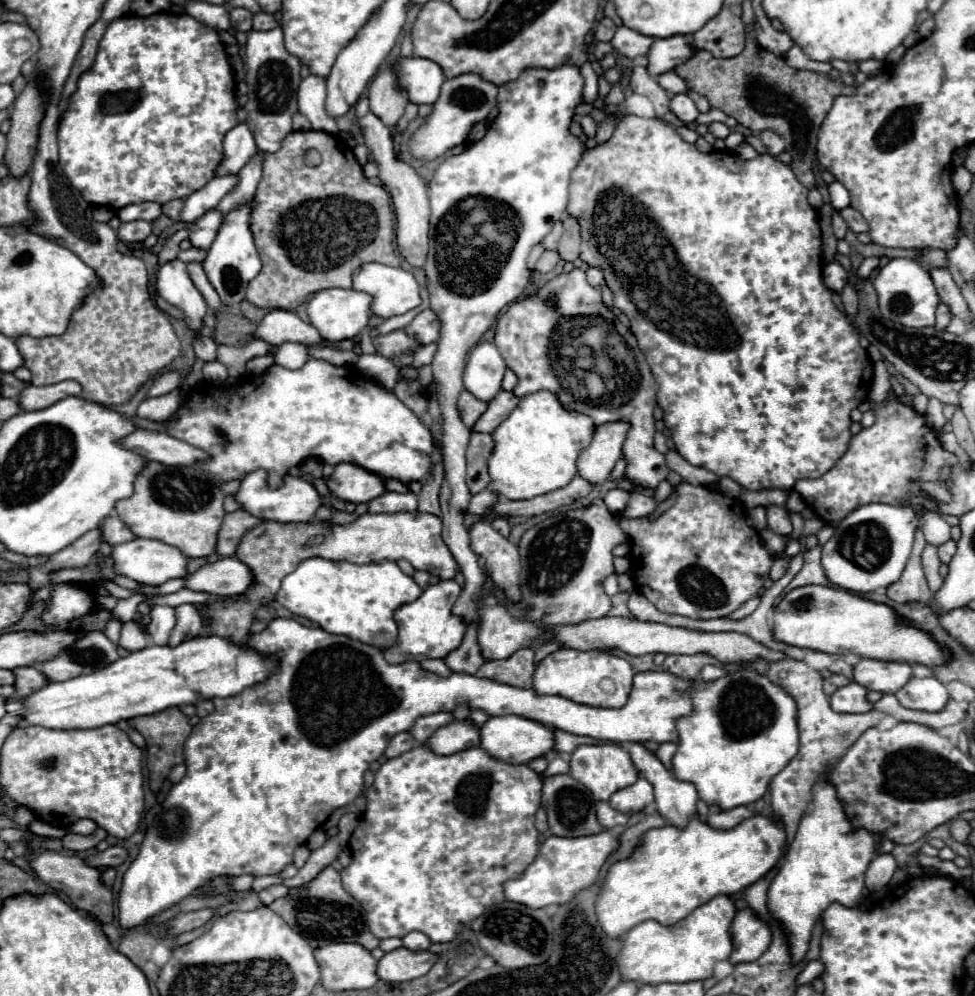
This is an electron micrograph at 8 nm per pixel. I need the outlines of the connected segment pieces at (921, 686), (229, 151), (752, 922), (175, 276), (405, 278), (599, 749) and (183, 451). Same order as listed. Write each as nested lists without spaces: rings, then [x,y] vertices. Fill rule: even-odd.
[[[913,677],[903,689],[895,693],[895,697],[903,707],[921,711],[941,711],[949,701],[947,687],[937,677]]]
[[[239,123],[223,139],[223,161],[217,165],[215,175],[237,175],[257,153],[253,133],[245,123]]]
[[[743,909],[733,919],[731,941],[733,951],[729,961],[733,965],[751,963],[761,957],[763,949],[767,949],[767,941],[771,941],[771,931],[751,909]]]
[[[179,259],[163,263],[157,271],[155,287],[167,303],[183,309],[183,313],[187,315],[185,323],[191,329],[197,331],[203,325],[201,317],[207,311],[207,303],[203,301],[203,295],[193,285],[193,281],[187,273],[187,263],[179,261]]]
[[[379,263],[361,265],[357,275],[353,275],[353,289],[369,293],[373,297],[371,311],[383,319],[403,315],[421,303],[419,283],[413,273],[401,267]]]
[[[601,743],[601,745],[581,745],[571,755],[571,777],[583,783],[597,801],[607,801],[615,791],[633,785],[639,779],[639,773],[629,757],[629,753],[617,743]]]
[[[135,427],[135,431],[125,435],[119,445],[163,465],[193,465],[201,459],[207,459],[207,453],[201,449],[195,449],[193,445],[187,445],[185,441],[179,441],[163,431],[159,433],[143,427]]]

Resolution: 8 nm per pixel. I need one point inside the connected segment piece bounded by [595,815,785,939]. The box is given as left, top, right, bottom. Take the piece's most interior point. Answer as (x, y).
(671, 872)

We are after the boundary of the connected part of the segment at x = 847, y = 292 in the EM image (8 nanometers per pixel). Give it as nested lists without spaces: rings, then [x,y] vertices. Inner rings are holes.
[[[847,285],[847,287],[843,289],[841,301],[843,301],[843,305],[845,305],[847,315],[849,315],[849,317],[855,317],[855,315],[857,315],[857,293],[853,291],[851,285]]]

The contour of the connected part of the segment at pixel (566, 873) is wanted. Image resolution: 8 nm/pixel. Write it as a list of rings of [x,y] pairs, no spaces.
[[[597,833],[595,837],[547,837],[541,847],[535,861],[523,871],[521,877],[509,879],[503,883],[505,899],[513,903],[527,905],[531,909],[541,909],[547,905],[561,905],[563,901],[571,901],[579,889],[585,889],[587,885],[593,885],[599,877],[599,871],[613,849],[619,847],[619,839],[609,833]]]

